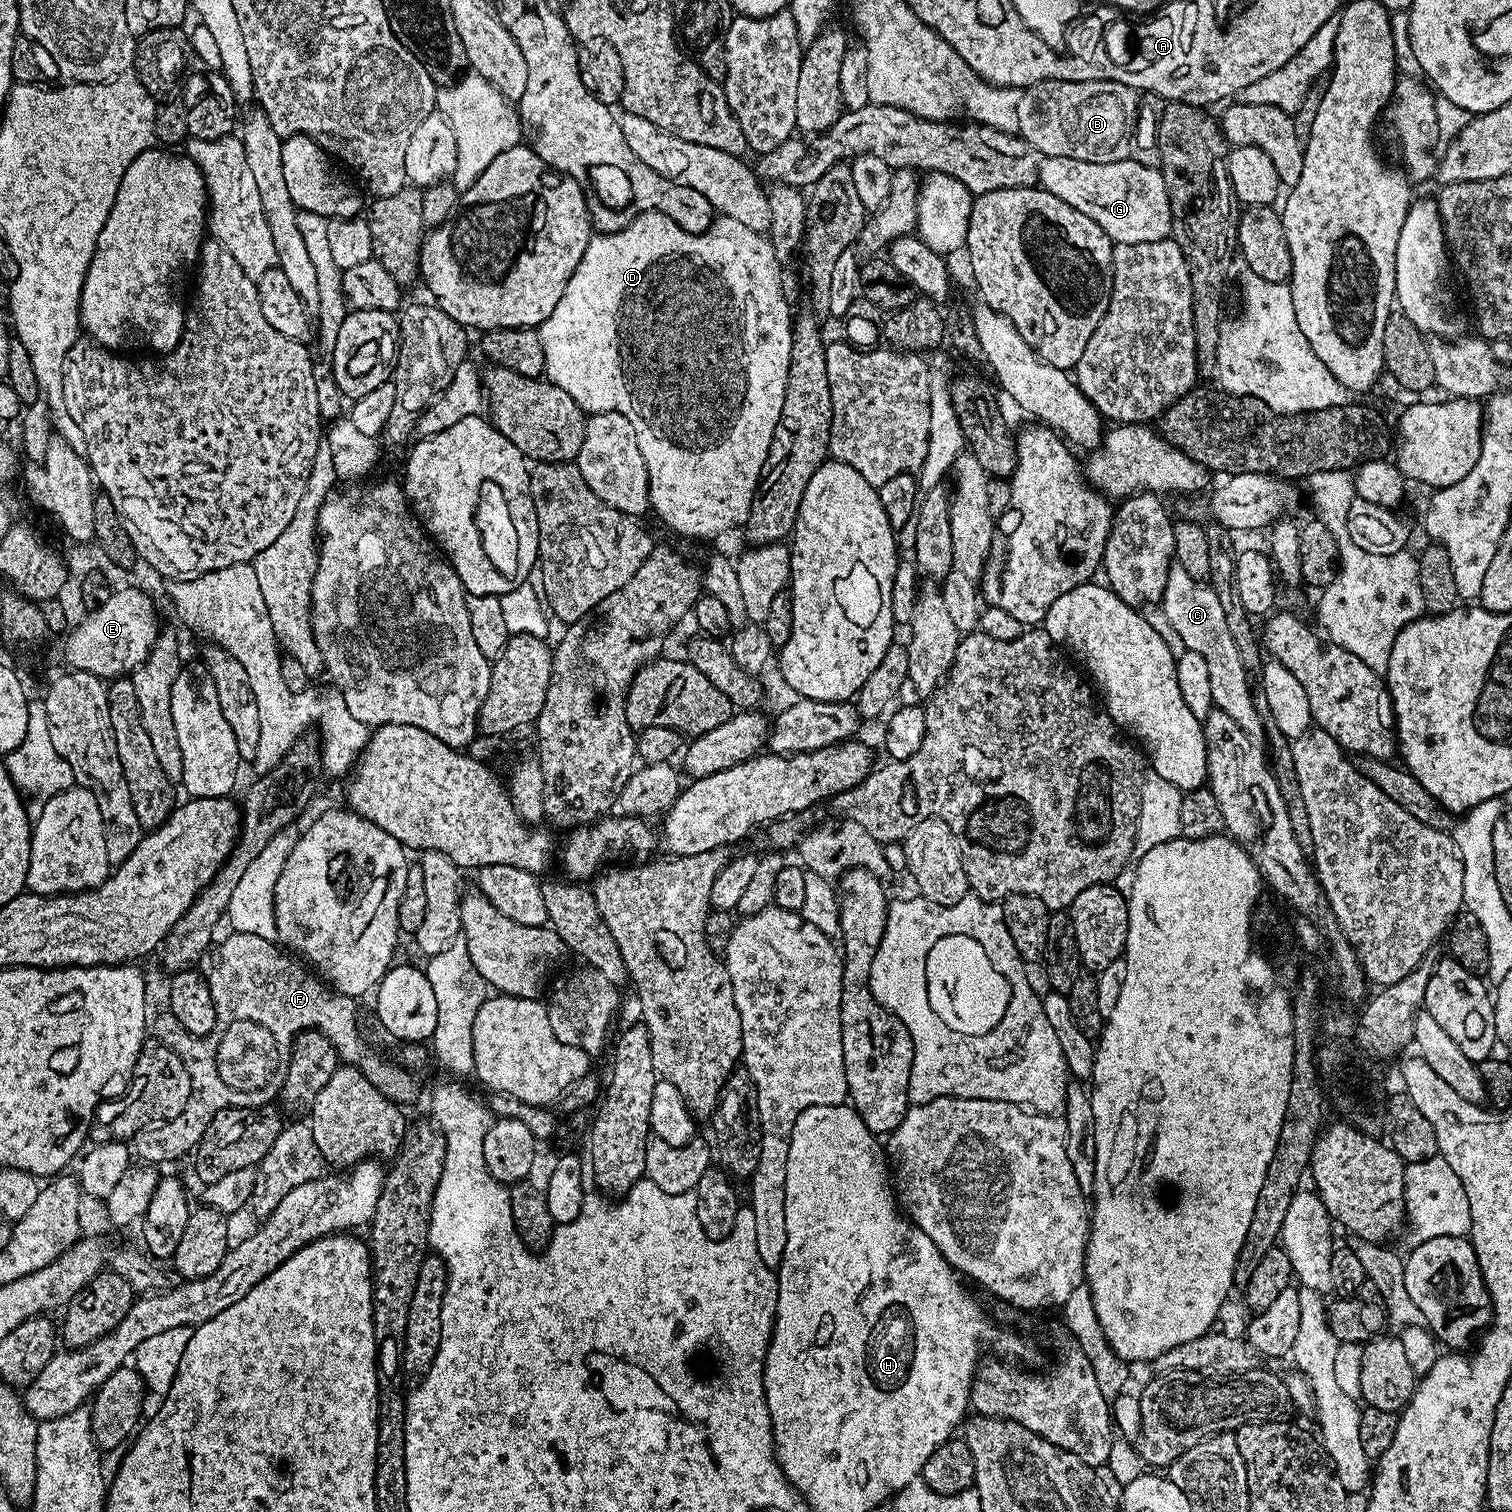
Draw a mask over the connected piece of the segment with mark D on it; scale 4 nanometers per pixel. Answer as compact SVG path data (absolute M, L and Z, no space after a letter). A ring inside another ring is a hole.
M642 212L639 216L632 217L628 225L618 232L601 232L593 235L592 241L588 243L588 252L582 254L582 262L578 262L570 282L566 282L566 294L562 294L558 306L554 306L554 314L550 314L550 318L542 321L538 329L542 338L542 354L544 355L543 375L552 383L562 386L562 390L566 390L566 394L570 394L570 398L574 398L574 402L578 402L578 406L584 409L585 413L617 412L626 417L630 426L634 426L634 434L638 438L638 450L642 450L642 458L648 471L648 502L651 511L653 513L656 511L682 536L720 536L731 528L739 529L748 521L752 499L756 493L756 487L760 484L760 475L764 473L764 463L770 450L770 438L774 438L774 426L778 426L778 418L782 414L782 398L786 394L786 378L790 366L794 312L788 309L788 304L784 301L784 284L780 281L780 270L782 270L782 264L775 258L769 237L750 230L750 226L742 226L742 222L734 222L734 218L717 215L705 232L687 232L662 212Z

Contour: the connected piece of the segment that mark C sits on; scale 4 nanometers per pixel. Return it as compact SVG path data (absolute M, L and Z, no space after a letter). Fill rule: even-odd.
M1174 566L1166 578L1163 608L1169 626L1184 643L1183 647L1206 658L1213 705L1219 711L1230 714L1230 718L1234 718L1234 722L1238 722L1242 730L1259 733L1262 728L1262 715L1260 716L1261 709L1256 703L1254 687L1252 688L1251 682L1248 681L1250 673L1242 662L1242 654L1230 634L1230 626L1226 626L1226 615L1222 612L1221 603L1218 602L1214 590L1207 583L1190 578L1186 570Z

